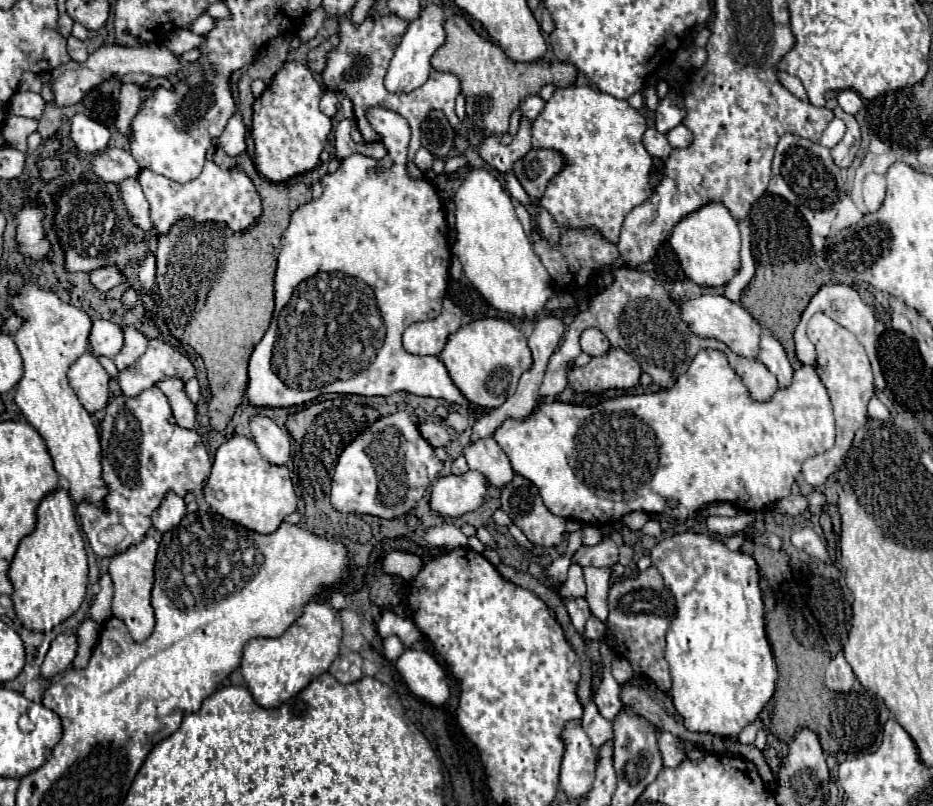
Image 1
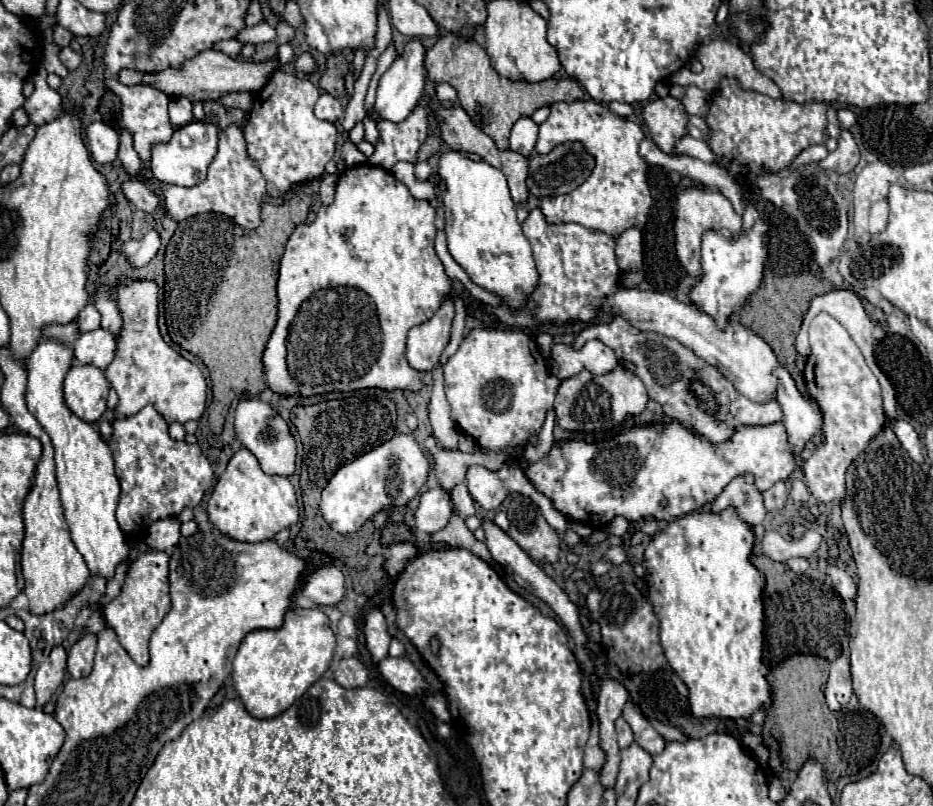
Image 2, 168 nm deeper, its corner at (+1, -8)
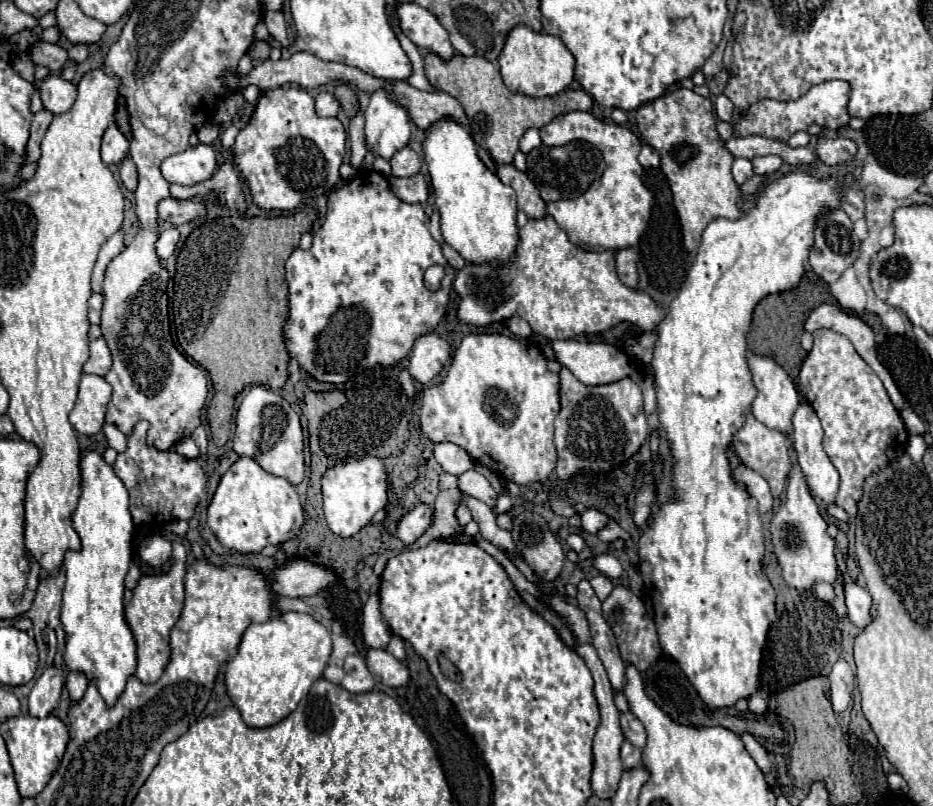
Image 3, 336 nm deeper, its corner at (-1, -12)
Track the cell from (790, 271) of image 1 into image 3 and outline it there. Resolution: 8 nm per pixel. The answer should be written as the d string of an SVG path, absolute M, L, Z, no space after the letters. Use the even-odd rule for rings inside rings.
M807 270L807 274L801 280L801 286L797 290L781 292L781 294L771 294L771 296L767 296L767 298L763 298L759 302L759 318L753 316L753 324L751 324L751 330L747 334L749 350L753 354L757 354L757 356L773 358L781 368L785 368L785 372L795 382L799 378L799 368L801 368L801 362L805 360L807 352L801 350L801 344L795 344L793 318L795 318L795 332L801 334L803 322L807 320L811 310L815 310L819 304L833 304L835 302L831 292L827 292L829 290L827 286L825 286L825 292L821 292L821 290L823 290L823 282L811 270Z

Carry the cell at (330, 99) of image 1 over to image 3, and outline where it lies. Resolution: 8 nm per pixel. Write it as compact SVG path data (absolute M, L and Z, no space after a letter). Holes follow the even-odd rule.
M319 92L315 98L315 110L319 116L337 116L339 112L339 102L331 92Z

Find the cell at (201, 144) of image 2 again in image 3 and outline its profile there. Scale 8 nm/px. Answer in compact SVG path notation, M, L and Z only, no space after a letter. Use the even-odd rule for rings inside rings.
M199 144L195 148L187 148L181 154L169 156L161 164L161 174L167 182L193 186L205 182L217 170L215 150L207 144Z

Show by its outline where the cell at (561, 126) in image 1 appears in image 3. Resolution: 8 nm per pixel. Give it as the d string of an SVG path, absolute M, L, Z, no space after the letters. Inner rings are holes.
M569 112L565 116L555 118L539 132L545 146L555 144L555 132L559 132L557 144L569 144L571 140L587 140L601 150L607 164L603 176L595 184L591 184L591 188L583 196L575 200L555 200L547 204L549 216L553 216L559 228L567 232L569 240L573 244L579 244L583 250L591 248L592 251L617 252L621 248L635 246L647 228L653 204L653 196L641 180L643 168L637 162L641 140L629 128L619 126L615 122L599 120L591 112Z

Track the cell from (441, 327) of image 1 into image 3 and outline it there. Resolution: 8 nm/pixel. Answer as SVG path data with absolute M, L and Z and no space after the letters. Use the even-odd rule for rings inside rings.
M435 334L419 336L409 354L409 372L417 382L427 384L443 370L449 358L449 344L443 338Z

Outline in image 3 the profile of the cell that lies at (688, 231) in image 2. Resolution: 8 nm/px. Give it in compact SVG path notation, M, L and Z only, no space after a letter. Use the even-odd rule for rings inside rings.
M677 88L643 104L637 110L635 120L641 138L661 156L661 170L667 176L683 228L683 246L695 254L701 244L701 234L711 220L737 220L741 216L737 206L739 186L731 176L731 164L735 158L717 134L713 104L709 98L703 98L693 90Z

